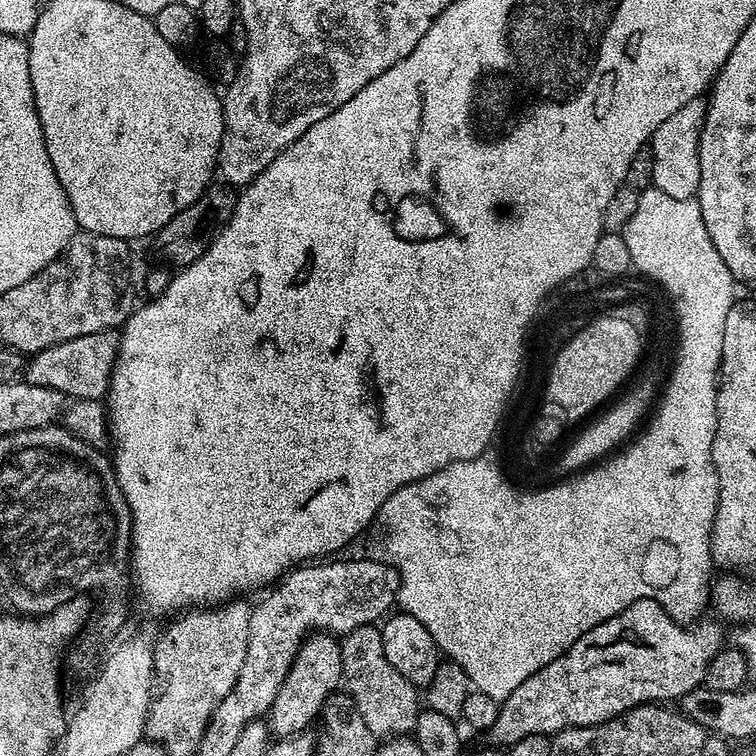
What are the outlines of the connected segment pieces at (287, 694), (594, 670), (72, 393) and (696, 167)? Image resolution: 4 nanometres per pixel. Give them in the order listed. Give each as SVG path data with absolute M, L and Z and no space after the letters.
M312 634L298 650L282 686L278 698L270 706L266 723L273 737L299 736L309 731L312 719L319 717L329 696L342 684L342 654L340 640L332 634Z
M636 600L633 604L621 607L617 616L604 620L601 624L589 627L554 662L535 672L510 698L500 704L500 713L490 729L491 743L496 746L511 746L522 742L522 738L547 736L567 728L594 726L614 718L640 704L653 702L676 702L690 690L701 687L706 678L707 668L726 644L726 632L716 624L697 622L691 626L679 624L658 602Z
M115 331L70 338L70 342L62 342L58 346L35 353L29 359L32 360L29 364L27 361L27 383L58 390L65 397L76 400L103 401L108 395L108 383L112 381L112 371L116 368L119 350L120 337Z
M694 99L682 106L677 113L666 118L652 135L652 184L670 198L691 200L701 184L701 166L698 161L698 146L701 144L702 126L705 125L707 101Z

